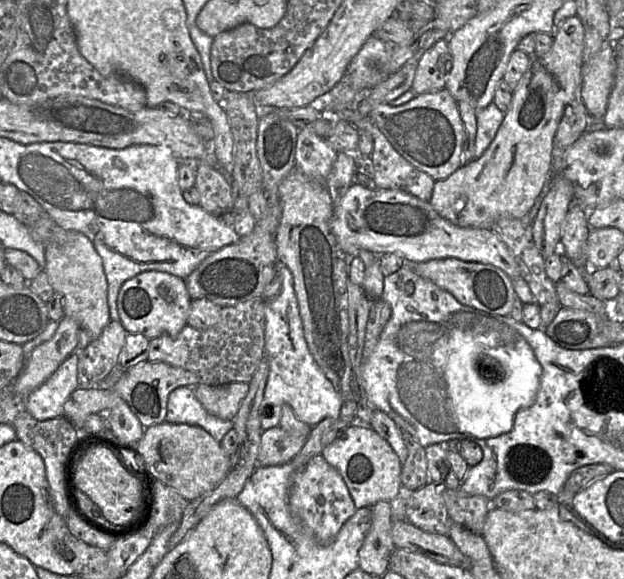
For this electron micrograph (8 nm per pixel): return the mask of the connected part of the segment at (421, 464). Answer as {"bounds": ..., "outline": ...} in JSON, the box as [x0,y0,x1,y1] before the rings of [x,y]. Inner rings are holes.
{"bounds":[401,430,430,491],"outline":[[[402,430],[408,457],[402,464],[401,481],[403,488],[415,491],[430,482],[425,447],[407,430]]]}

